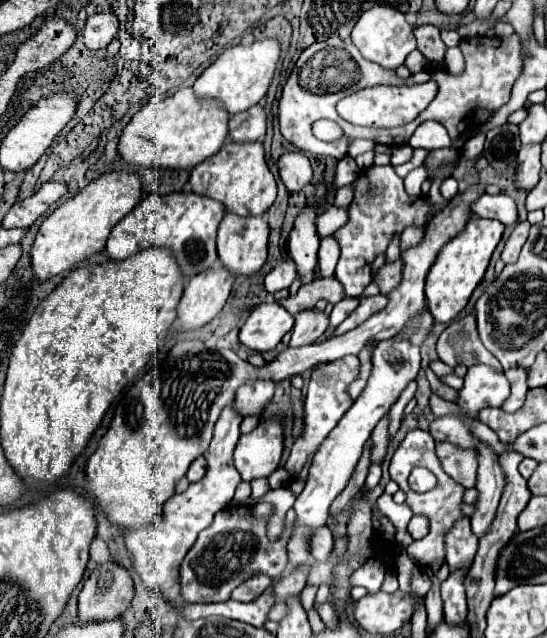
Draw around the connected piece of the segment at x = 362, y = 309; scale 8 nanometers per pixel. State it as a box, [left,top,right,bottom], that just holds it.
[332,295,388,337]

